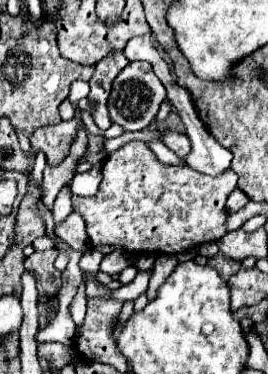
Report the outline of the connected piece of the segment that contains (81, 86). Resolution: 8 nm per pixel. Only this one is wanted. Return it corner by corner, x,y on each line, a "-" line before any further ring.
77,80
71,84
67,98
71,103
77,104
81,99
86,98
89,92
90,87
88,82

